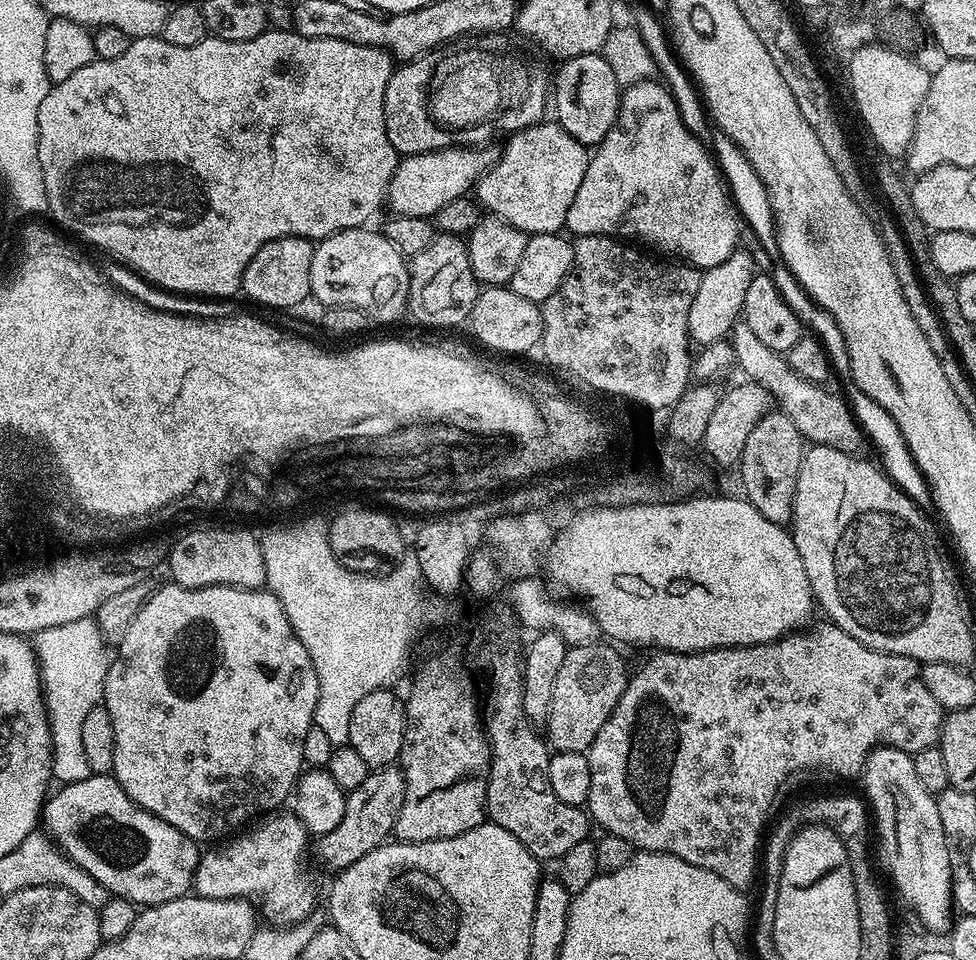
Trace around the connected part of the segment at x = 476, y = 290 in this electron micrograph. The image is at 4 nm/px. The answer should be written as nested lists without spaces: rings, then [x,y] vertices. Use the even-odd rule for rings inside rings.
[[[433,235],[430,246],[408,264],[407,311],[428,328],[452,328],[467,321],[474,302],[482,291],[468,261],[468,245],[459,235]]]

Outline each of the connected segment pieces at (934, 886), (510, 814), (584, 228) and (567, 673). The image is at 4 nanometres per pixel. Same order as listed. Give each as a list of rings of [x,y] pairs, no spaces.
[[[876,748],[868,756],[864,764],[862,781],[868,791],[867,803],[870,812],[876,815],[876,832],[880,835],[880,860],[888,871],[894,887],[900,891],[900,896],[913,908],[915,919],[928,932],[947,933],[954,923],[954,907],[952,902],[951,860],[947,852],[948,836],[944,831],[944,823],[939,817],[937,797],[932,796],[914,775],[914,762],[911,755],[897,748]]]
[[[534,776],[526,782],[530,782],[528,788],[532,786],[534,790],[514,790],[518,794],[508,794],[510,790],[504,790],[500,780],[489,780],[485,804],[487,817],[491,823],[514,834],[537,860],[558,860],[566,854],[566,850],[589,837],[590,818],[585,809],[559,801],[550,789],[550,784],[544,784],[538,792],[537,786],[540,784],[537,784]]]
[[[651,78],[651,79],[646,79],[646,80],[640,80],[636,84],[627,85],[627,87],[625,87],[623,91],[621,91],[621,94],[620,94],[620,105],[618,106],[616,121],[614,122],[610,131],[606,134],[606,138],[603,140],[603,142],[601,142],[599,146],[595,149],[595,151],[591,153],[590,159],[588,161],[588,169],[586,170],[586,174],[582,178],[582,186],[578,186],[578,194],[574,194],[574,202],[570,202],[570,210],[566,214],[566,222],[564,223],[564,228],[567,229],[567,231],[571,233],[573,237],[610,236],[613,238],[627,238],[629,241],[639,242],[641,245],[653,244],[654,247],[661,248],[661,250],[664,252],[669,252],[669,254],[664,253],[664,254],[667,254],[669,257],[679,258],[681,261],[687,262],[691,264],[692,267],[698,268],[701,270],[707,270],[707,269],[713,268],[714,266],[718,266],[719,264],[724,262],[726,258],[728,258],[732,252],[737,251],[739,244],[736,244],[736,243],[738,243],[740,240],[740,228],[742,229],[742,220],[737,213],[736,205],[733,204],[732,198],[731,196],[729,196],[728,186],[725,183],[724,178],[721,175],[719,168],[717,167],[716,161],[713,159],[712,152],[709,151],[709,149],[706,147],[705,141],[704,141],[704,144],[702,141],[703,139],[701,139],[700,136],[695,136],[694,134],[691,133],[690,128],[687,128],[686,126],[682,124],[682,118],[679,117],[678,106],[675,105],[674,98],[668,92],[667,88],[665,88],[665,85],[663,83],[657,82],[655,79]]]
[[[591,642],[569,647],[562,658],[558,678],[554,678],[552,705],[546,717],[548,736],[546,740],[557,752],[587,753],[598,730],[618,706],[628,685],[629,669],[624,669],[624,660],[608,642]]]

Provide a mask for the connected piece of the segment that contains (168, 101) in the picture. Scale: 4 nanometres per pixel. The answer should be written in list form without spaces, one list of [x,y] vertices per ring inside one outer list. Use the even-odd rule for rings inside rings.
[[[269,30],[269,31],[267,31],[267,32],[263,32],[263,33],[262,33],[262,34],[258,34],[258,38],[250,38],[250,39],[249,39],[249,40],[243,40],[243,41],[242,41],[242,42],[234,42],[234,41],[233,41],[233,40],[217,40],[217,39],[215,39],[215,38],[209,38],[209,39],[206,39],[206,40],[203,40],[203,41],[202,41],[202,42],[198,42],[198,46],[170,46],[170,42],[166,42],[166,41],[165,41],[165,40],[163,40],[163,39],[162,39],[162,38],[161,38],[161,37],[160,37],[160,36],[142,36],[142,37],[139,37],[139,38],[136,38],[136,39],[133,39],[133,40],[132,40],[132,41],[131,41],[131,43],[129,43],[129,45],[128,45],[128,48],[127,48],[127,49],[126,49],[126,50],[125,50],[125,51],[124,51],[124,52],[122,52],[122,53],[119,53],[119,54],[112,54],[112,55],[109,55],[109,56],[112,56],[112,57],[110,57],[110,58],[109,58],[109,60],[103,60],[103,58],[97,58],[97,59],[95,59],[95,60],[93,60],[93,61],[92,61],[92,64],[91,64],[91,65],[90,65],[90,66],[82,66],[82,70],[77,70],[77,71],[76,71],[76,73],[75,73],[75,74],[70,74],[70,78],[66,78],[66,82],[58,82],[58,83],[57,83],[57,84],[52,84],[52,85],[51,85],[51,87],[49,87],[49,90],[48,90],[48,93],[47,93],[47,94],[46,94],[46,98],[42,98],[42,106],[41,106],[41,107],[40,107],[40,109],[39,109],[39,110],[38,110],[38,162],[42,162],[42,178],[46,178],[46,198],[47,198],[47,199],[48,199],[48,211],[49,211],[49,213],[50,213],[50,216],[51,216],[51,219],[52,219],[52,217],[53,217],[53,218],[54,218],[54,219],[56,219],[56,220],[57,220],[57,222],[58,222],[58,223],[60,223],[60,224],[65,224],[65,226],[66,226],[66,227],[68,227],[68,228],[69,228],[69,230],[70,230],[70,231],[72,231],[72,232],[77,232],[77,234],[78,234],[78,235],[80,235],[80,236],[81,236],[81,238],[82,238],[82,239],[84,239],[84,240],[89,240],[89,242],[90,242],[90,243],[92,243],[92,244],[93,244],[93,246],[94,246],[94,247],[96,247],[96,248],[101,248],[101,250],[102,250],[102,251],[104,251],[104,252],[109,252],[109,254],[110,254],[110,255],[112,255],[112,258],[115,258],[115,259],[116,259],[116,260],[117,260],[117,261],[119,261],[119,263],[121,263],[121,264],[123,264],[123,265],[125,265],[125,266],[127,266],[127,267],[129,267],[129,268],[131,268],[131,269],[132,269],[132,271],[133,271],[133,272],[135,272],[135,273],[137,273],[137,274],[139,274],[139,275],[140,275],[140,276],[141,276],[141,277],[143,277],[143,279],[145,279],[145,280],[147,280],[147,281],[148,281],[148,283],[150,283],[150,284],[155,284],[155,285],[156,285],[156,287],[157,287],[157,288],[162,288],[162,289],[165,289],[165,290],[167,290],[167,291],[170,291],[170,292],[175,292],[175,293],[177,293],[177,294],[187,294],[187,295],[190,295],[190,296],[195,296],[195,297],[197,297],[197,298],[232,298],[232,297],[228,297],[228,296],[232,296],[232,295],[234,295],[234,294],[235,294],[235,292],[237,292],[237,293],[239,293],[239,292],[240,292],[240,291],[241,291],[241,288],[242,288],[242,285],[243,285],[243,283],[244,283],[244,271],[245,271],[245,270],[246,270],[246,266],[247,266],[247,265],[248,265],[248,263],[249,263],[249,262],[250,262],[250,258],[254,258],[254,254],[258,254],[258,250],[262,250],[262,246],[266,246],[266,242],[274,242],[274,241],[275,241],[275,240],[277,240],[277,239],[278,239],[278,238],[286,238],[286,237],[287,237],[287,236],[307,236],[307,237],[308,237],[308,239],[309,239],[309,240],[311,240],[311,241],[313,241],[313,242],[319,242],[319,241],[321,241],[321,240],[323,240],[323,239],[324,239],[324,237],[326,237],[326,236],[333,236],[333,235],[334,235],[334,234],[335,234],[335,232],[345,232],[345,230],[347,230],[347,228],[359,228],[359,227],[361,227],[361,226],[364,226],[364,225],[367,225],[367,224],[368,224],[368,223],[369,223],[369,222],[368,222],[368,221],[367,221],[367,220],[368,220],[368,219],[370,219],[370,218],[371,218],[371,216],[372,216],[372,215],[374,215],[374,214],[375,214],[375,212],[376,212],[376,211],[378,211],[378,210],[379,210],[379,208],[380,208],[380,204],[381,204],[381,208],[382,208],[382,205],[383,205],[383,204],[384,204],[384,203],[385,203],[385,200],[386,200],[386,197],[387,197],[387,194],[388,194],[388,183],[389,183],[389,182],[391,182],[391,180],[392,180],[392,175],[394,175],[394,173],[395,173],[395,172],[396,172],[396,165],[397,165],[397,163],[398,163],[398,154],[397,154],[397,153],[396,153],[396,151],[395,151],[395,150],[394,150],[394,146],[390,146],[390,138],[386,138],[386,122],[385,122],[385,121],[384,121],[384,95],[385,95],[385,94],[386,94],[386,86],[387,86],[387,85],[388,85],[388,83],[389,83],[389,82],[390,82],[390,78],[391,78],[391,77],[392,77],[392,74],[393,74],[393,71],[394,71],[394,60],[393,60],[393,57],[392,57],[392,56],[391,56],[391,55],[389,55],[389,53],[387,53],[387,52],[385,52],[385,51],[384,51],[384,49],[383,49],[383,48],[371,48],[371,47],[370,47],[370,46],[358,46],[358,45],[357,45],[357,44],[355,44],[355,43],[354,43],[354,42],[342,42],[342,41],[341,41],[341,40],[335,40],[335,39],[334,39],[334,38],[314,38],[314,37],[313,37],[313,36],[299,36],[299,35],[298,35],[298,33],[297,33],[297,32],[295,32],[295,30],[287,30],[287,31],[288,31],[288,32],[275,32],[275,30]]]

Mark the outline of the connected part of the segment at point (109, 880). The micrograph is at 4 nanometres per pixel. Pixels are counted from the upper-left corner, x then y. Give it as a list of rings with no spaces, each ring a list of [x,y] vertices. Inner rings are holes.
[[[93,774],[82,782],[66,784],[47,797],[42,816],[48,819],[47,831],[61,852],[65,853],[90,878],[94,878],[101,889],[113,897],[131,900],[137,906],[155,906],[189,895],[196,878],[196,867],[202,852],[197,841],[182,830],[170,826],[162,818],[147,812],[128,797],[116,777],[111,774]]]

